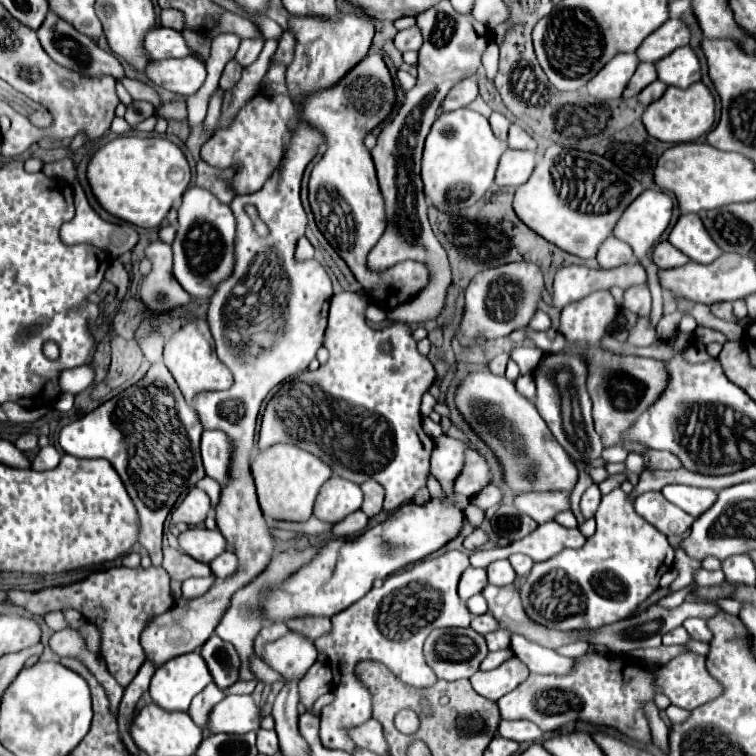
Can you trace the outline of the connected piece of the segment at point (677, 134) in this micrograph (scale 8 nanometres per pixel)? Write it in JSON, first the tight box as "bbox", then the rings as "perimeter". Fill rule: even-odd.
{"bbox":[642,82,716,144],"perimeter":[[[696,82],[684,90],[670,86],[660,100],[652,102],[644,110],[642,122],[650,136],[654,136],[662,142],[680,144],[680,142],[694,142],[700,136],[708,134],[708,130],[714,124],[714,114],[716,114],[716,102],[714,102],[712,92],[708,90],[708,86],[704,82]]]}

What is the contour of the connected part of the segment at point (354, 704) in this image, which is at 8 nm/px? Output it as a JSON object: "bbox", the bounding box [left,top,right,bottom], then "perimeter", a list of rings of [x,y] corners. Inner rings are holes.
{"bbox":[316,552,472,754],"perimeter":[[[444,552],[438,558],[424,558],[416,564],[406,566],[390,574],[380,588],[372,588],[364,598],[354,602],[342,614],[332,618],[332,632],[316,640],[318,652],[328,656],[328,664],[334,674],[334,702],[321,712],[319,727],[320,742],[326,748],[338,748],[354,754],[356,744],[352,742],[348,730],[368,722],[372,718],[372,700],[368,688],[358,680],[354,668],[362,660],[382,662],[392,674],[396,674],[404,684],[418,690],[426,690],[438,682],[434,670],[424,660],[422,644],[430,634],[432,626],[458,626],[468,628],[472,614],[466,602],[458,596],[458,582],[462,572],[470,566],[468,556],[462,552]],[[386,632],[414,632],[406,638],[400,634],[396,638]]]}

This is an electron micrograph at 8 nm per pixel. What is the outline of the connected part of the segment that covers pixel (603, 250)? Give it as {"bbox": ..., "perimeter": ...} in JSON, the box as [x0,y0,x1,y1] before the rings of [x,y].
{"bbox":[596,236,634,268],"perimeter":[[[610,236],[606,238],[606,242],[600,246],[596,260],[600,262],[602,268],[616,268],[616,266],[624,266],[634,262],[634,252],[630,250],[630,246],[626,246],[626,242]]]}

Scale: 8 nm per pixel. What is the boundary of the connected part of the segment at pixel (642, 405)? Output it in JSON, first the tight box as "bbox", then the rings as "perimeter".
{"bbox":[560,290,668,446],"perimeter":[[[606,290],[592,292],[586,298],[572,302],[562,310],[560,318],[560,334],[568,340],[568,346],[562,350],[564,354],[574,354],[588,364],[588,394],[594,404],[592,416],[596,432],[602,436],[604,446],[614,446],[620,440],[620,434],[644,412],[650,404],[662,394],[666,388],[668,376],[664,364],[650,358],[638,356],[620,356],[602,346],[602,338],[610,334],[610,326],[616,324],[620,316],[620,308],[614,296]]]}

